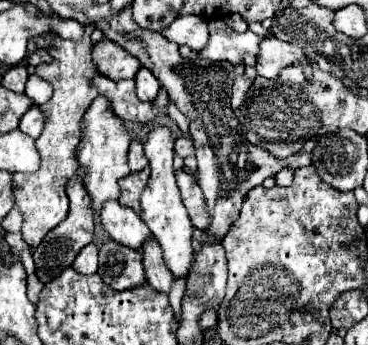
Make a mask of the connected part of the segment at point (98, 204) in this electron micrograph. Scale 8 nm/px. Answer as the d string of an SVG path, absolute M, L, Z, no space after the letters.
M96 97L90 109L82 119L82 139L78 145L78 163L84 169L82 183L92 199L92 209L100 227L100 211L106 201L120 199L118 179L130 173L128 169L128 147L130 147L130 133L126 131L124 123L110 111L110 103L102 97Z

